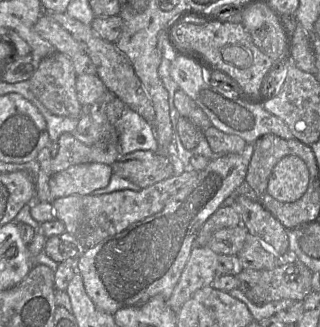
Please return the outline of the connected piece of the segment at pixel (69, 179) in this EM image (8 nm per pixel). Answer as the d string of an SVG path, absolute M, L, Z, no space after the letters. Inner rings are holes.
M103 163L74 165L50 178L50 192L55 199L71 195L87 196L105 188L112 174L112 167Z

